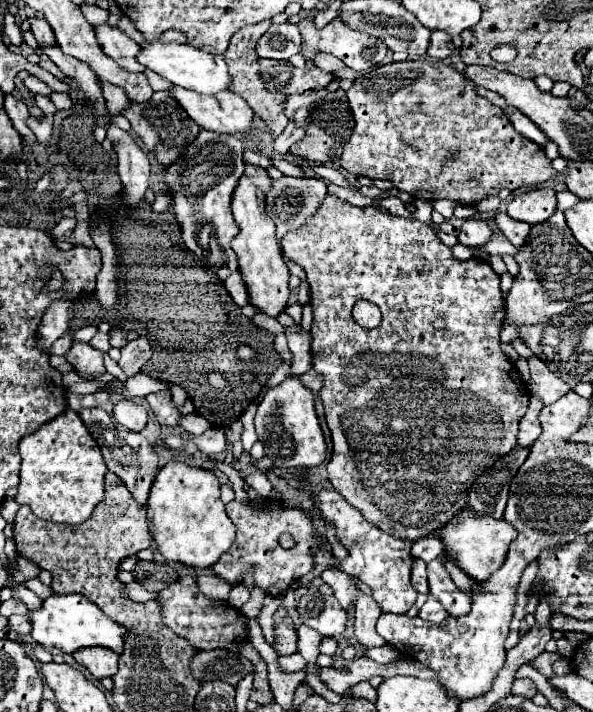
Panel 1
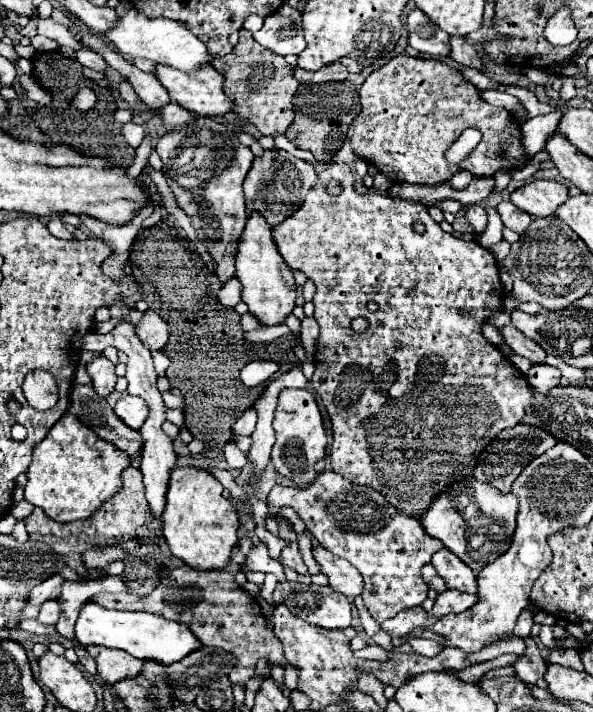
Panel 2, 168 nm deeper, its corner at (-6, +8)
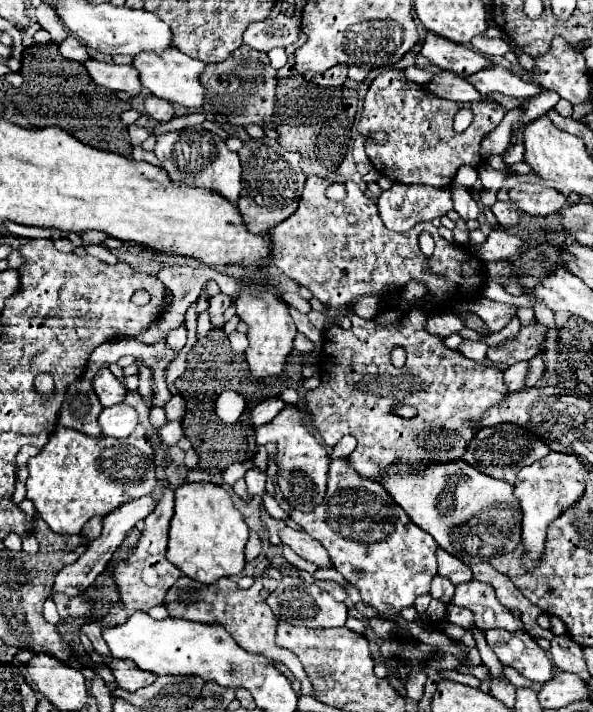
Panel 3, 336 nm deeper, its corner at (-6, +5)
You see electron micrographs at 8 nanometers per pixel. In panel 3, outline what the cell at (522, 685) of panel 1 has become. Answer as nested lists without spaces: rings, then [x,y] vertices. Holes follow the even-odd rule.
[[[493,629],[485,633],[489,647],[503,665],[513,667],[529,681],[545,683],[553,677],[553,663],[525,631]]]

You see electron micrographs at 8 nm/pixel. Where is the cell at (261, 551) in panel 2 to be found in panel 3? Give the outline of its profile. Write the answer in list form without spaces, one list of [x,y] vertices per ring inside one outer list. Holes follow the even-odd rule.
[[[337,459],[331,463],[331,469],[327,473],[327,491],[321,501],[311,513],[295,511],[295,523],[305,529],[313,539],[317,539],[329,553],[333,567],[361,593],[363,601],[373,607],[379,615],[385,619],[397,621],[399,613],[405,607],[413,607],[415,599],[419,595],[427,595],[431,589],[431,579],[437,575],[437,561],[435,551],[439,549],[435,539],[419,529],[407,513],[389,499],[389,493],[385,493],[385,487],[381,487],[375,481],[361,479],[343,459]]]

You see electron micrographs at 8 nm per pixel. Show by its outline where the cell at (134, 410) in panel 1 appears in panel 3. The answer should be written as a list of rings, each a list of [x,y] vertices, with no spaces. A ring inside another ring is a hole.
[[[125,403],[103,409],[103,413],[101,413],[101,431],[103,431],[103,435],[115,437],[115,439],[129,437],[135,431],[137,425],[139,425],[137,411],[129,405],[125,405]]]

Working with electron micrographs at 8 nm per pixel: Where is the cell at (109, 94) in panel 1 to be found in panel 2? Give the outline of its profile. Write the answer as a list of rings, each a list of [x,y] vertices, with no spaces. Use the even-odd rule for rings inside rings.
[[[81,48],[81,50],[75,52],[75,60],[77,60],[81,66],[95,68],[95,70],[99,70],[99,72],[105,72],[105,66],[107,66],[101,54],[91,52],[91,50],[85,50],[85,48]]]

